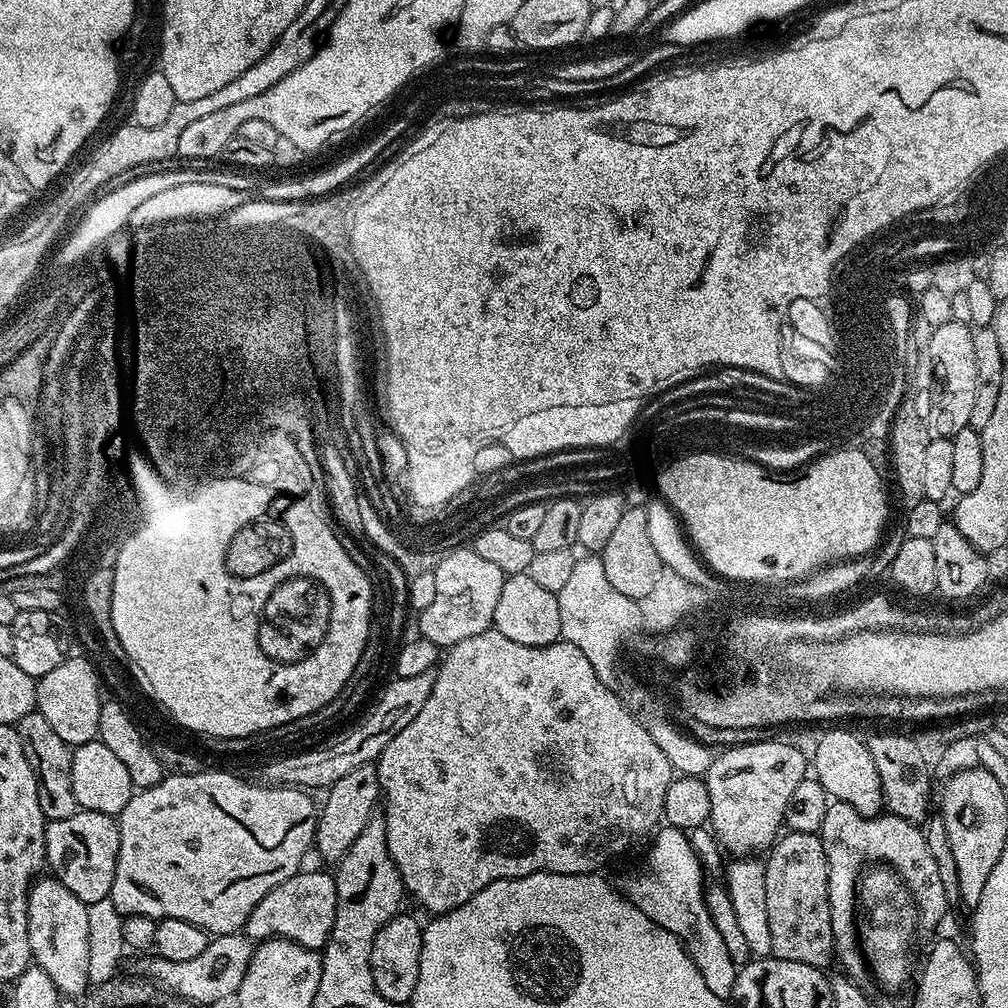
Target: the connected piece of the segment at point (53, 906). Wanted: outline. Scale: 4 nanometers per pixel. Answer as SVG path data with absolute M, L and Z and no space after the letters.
M48 874L37 879L28 891L28 933L35 967L46 970L50 982L61 997L79 998L90 987L90 918L89 905L84 904L55 876Z

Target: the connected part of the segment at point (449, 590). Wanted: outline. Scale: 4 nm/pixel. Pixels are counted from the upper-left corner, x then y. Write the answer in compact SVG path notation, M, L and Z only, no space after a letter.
M470 546L453 547L435 561L434 571L434 602L418 614L419 635L434 642L437 648L447 650L458 642L466 642L466 638L474 638L474 634L489 631L498 597L502 595L504 572L486 558L481 558Z

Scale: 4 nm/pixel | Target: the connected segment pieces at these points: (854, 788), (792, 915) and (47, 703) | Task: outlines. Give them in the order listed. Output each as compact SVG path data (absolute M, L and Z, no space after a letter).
M842 726L828 729L832 730L826 731L821 736L814 754L812 753L812 770L815 779L822 782L829 797L852 804L863 816L879 815L884 808L884 790L867 743L862 738L860 740L854 733L842 729Z
M785 831L777 839L771 848L767 849L764 860L764 873L766 874L766 911L770 918L770 938L772 939L772 956L778 960L789 960L790 962L806 962L806 966L827 969L827 964L833 963L836 956L836 943L834 942L834 930L832 929L832 919L830 918L830 886L828 885L828 867L826 866L826 850L822 850L822 842L815 832L802 834L801 832Z
M69 655L68 659L54 666L50 674L36 680L36 711L40 712L49 726L62 737L62 742L73 746L85 744L100 735L100 686L102 687L102 679L97 665L92 665L84 656Z

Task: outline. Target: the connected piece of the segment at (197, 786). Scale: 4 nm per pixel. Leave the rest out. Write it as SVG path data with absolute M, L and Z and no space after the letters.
M211 770L202 773L182 774L181 776L165 775L154 786L133 791L130 802L120 812L118 823L120 826L120 845L116 859L116 873L112 883L110 899L122 917L142 914L152 920L165 920L166 918L182 918L182 922L190 922L198 926L213 937L225 936L231 932L239 932L250 918L254 906L274 890L286 878L301 871L304 855L310 852L316 838L316 818L318 815L317 801L312 801L307 791L302 788L285 788L283 786L269 786L263 782L251 784L232 772Z

